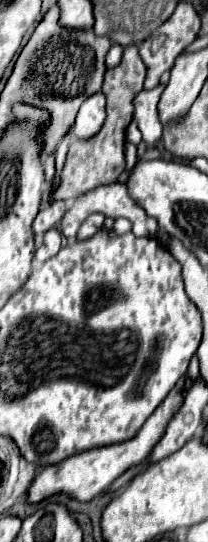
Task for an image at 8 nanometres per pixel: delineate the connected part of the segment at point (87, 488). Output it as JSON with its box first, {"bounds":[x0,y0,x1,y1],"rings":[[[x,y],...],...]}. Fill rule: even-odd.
{"bounds":[27,381,185,503],"rings":[[[177,381],[175,389],[169,391],[169,397],[165,397],[165,401],[153,411],[153,417],[149,417],[149,421],[145,421],[145,425],[141,427],[137,437],[133,437],[133,441],[123,441],[121,445],[109,445],[109,449],[89,449],[89,453],[75,453],[73,457],[67,457],[65,461],[61,461],[57,465],[47,465],[35,477],[33,485],[29,487],[29,491],[27,491],[29,501],[39,503],[41,499],[51,497],[55,493],[67,493],[79,501],[91,501],[93,497],[97,497],[99,493],[109,489],[109,485],[117,477],[121,477],[129,467],[135,467],[149,457],[149,453],[161,439],[161,433],[165,433],[165,423],[169,423],[173,419],[173,413],[177,413],[177,409],[181,409],[181,401],[185,401],[183,393],[185,393],[185,383]]]}

